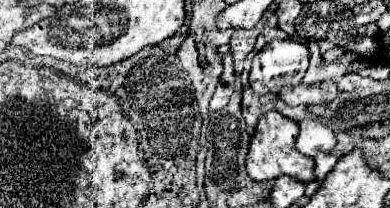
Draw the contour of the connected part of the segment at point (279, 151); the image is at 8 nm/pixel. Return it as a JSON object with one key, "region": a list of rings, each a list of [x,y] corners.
{"region":[[[268,111],[266,115],[262,115],[258,119],[258,125],[256,125],[254,135],[250,139],[250,149],[248,149],[248,155],[246,155],[246,171],[248,171],[248,175],[258,183],[272,181],[272,179],[278,179],[282,175],[296,177],[302,183],[314,181],[316,179],[316,175],[314,175],[314,159],[302,155],[296,149],[296,139],[298,139],[298,123],[296,121],[284,117],[278,111]]]}

